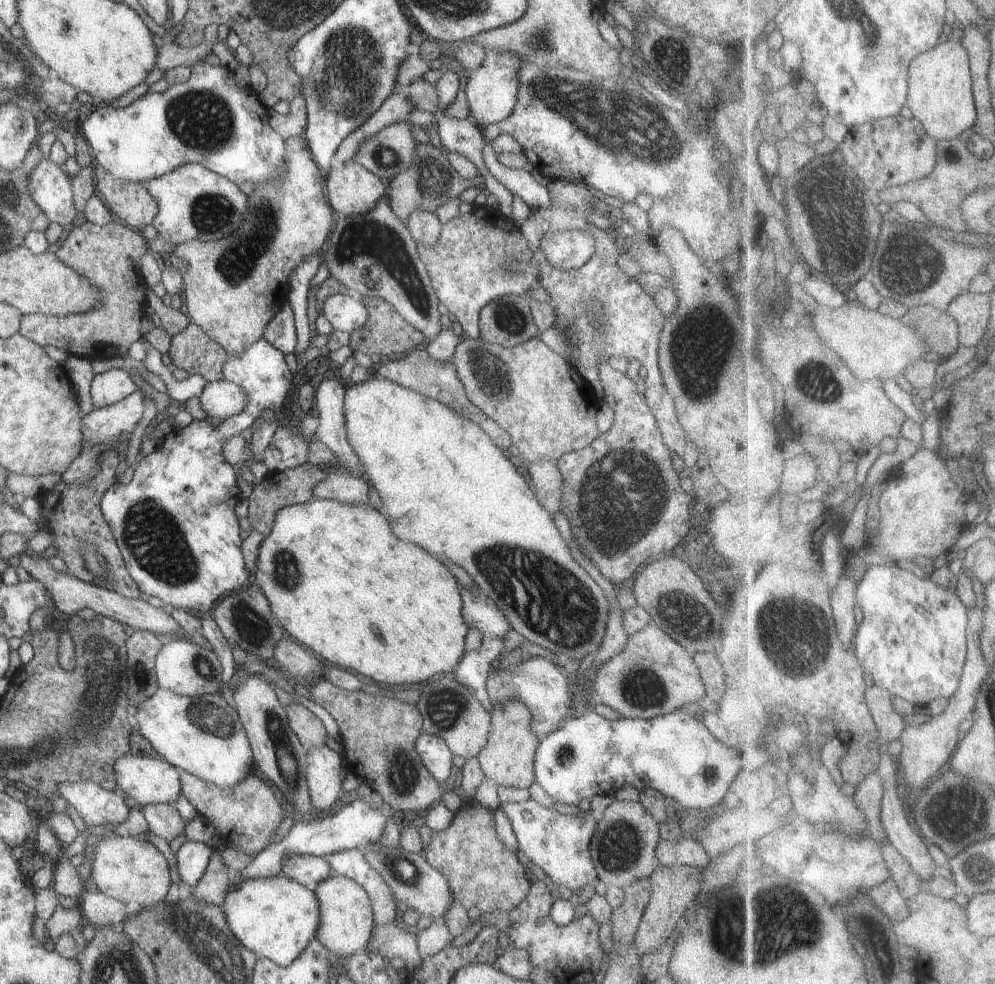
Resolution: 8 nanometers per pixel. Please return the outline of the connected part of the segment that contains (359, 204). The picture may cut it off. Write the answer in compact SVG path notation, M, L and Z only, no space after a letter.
M356 161L325 175L325 193L337 216L368 212L386 196L388 184Z

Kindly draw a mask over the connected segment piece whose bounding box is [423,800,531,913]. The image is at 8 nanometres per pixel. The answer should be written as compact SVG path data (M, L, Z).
M465 801L446 830L433 832L432 842L428 847L424 847L423 854L429 864L448 879L453 900L467 909L477 906L486 912L502 911L508 913L515 906L518 906L530 892L531 882L526 869L518 861L516 853L508 849L496 834L494 811L483 807L478 801Z

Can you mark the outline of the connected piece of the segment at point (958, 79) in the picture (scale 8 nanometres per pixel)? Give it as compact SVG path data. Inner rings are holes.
M944 42L936 50L920 54L920 58L912 62L910 106L934 138L956 138L966 128L978 122L970 52L962 42ZM946 112L948 112L948 122L946 122Z

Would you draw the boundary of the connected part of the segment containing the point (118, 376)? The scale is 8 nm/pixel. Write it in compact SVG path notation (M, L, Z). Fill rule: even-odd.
M121 368L95 374L91 382L91 399L95 408L110 406L140 387L137 380Z

